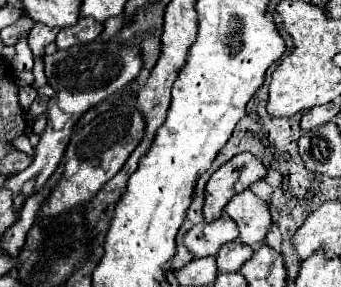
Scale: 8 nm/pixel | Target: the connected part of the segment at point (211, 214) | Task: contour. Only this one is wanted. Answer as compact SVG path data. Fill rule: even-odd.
M240 153L234 155L230 161L226 161L218 171L212 173L212 177L206 183L206 193L204 193L204 221L216 221L224 205L240 191L248 189L254 181L260 181L266 175L266 169L262 163L250 155L250 153Z

